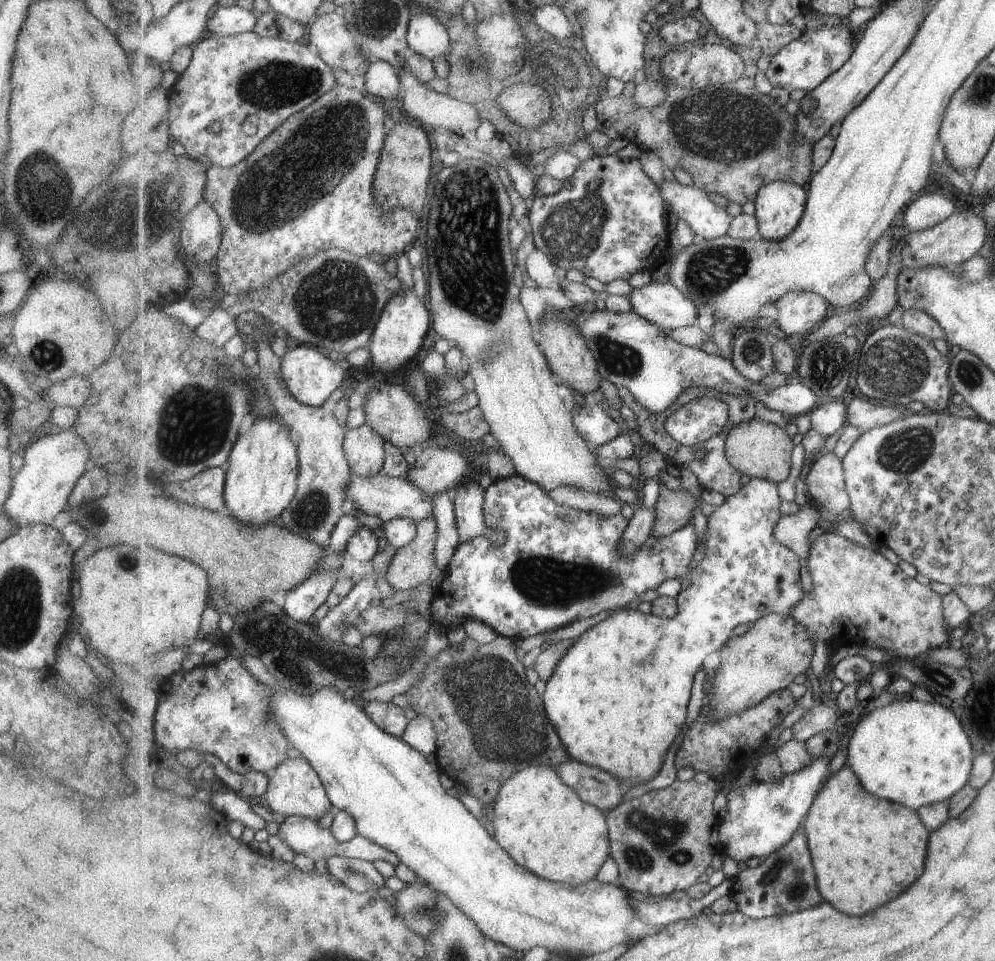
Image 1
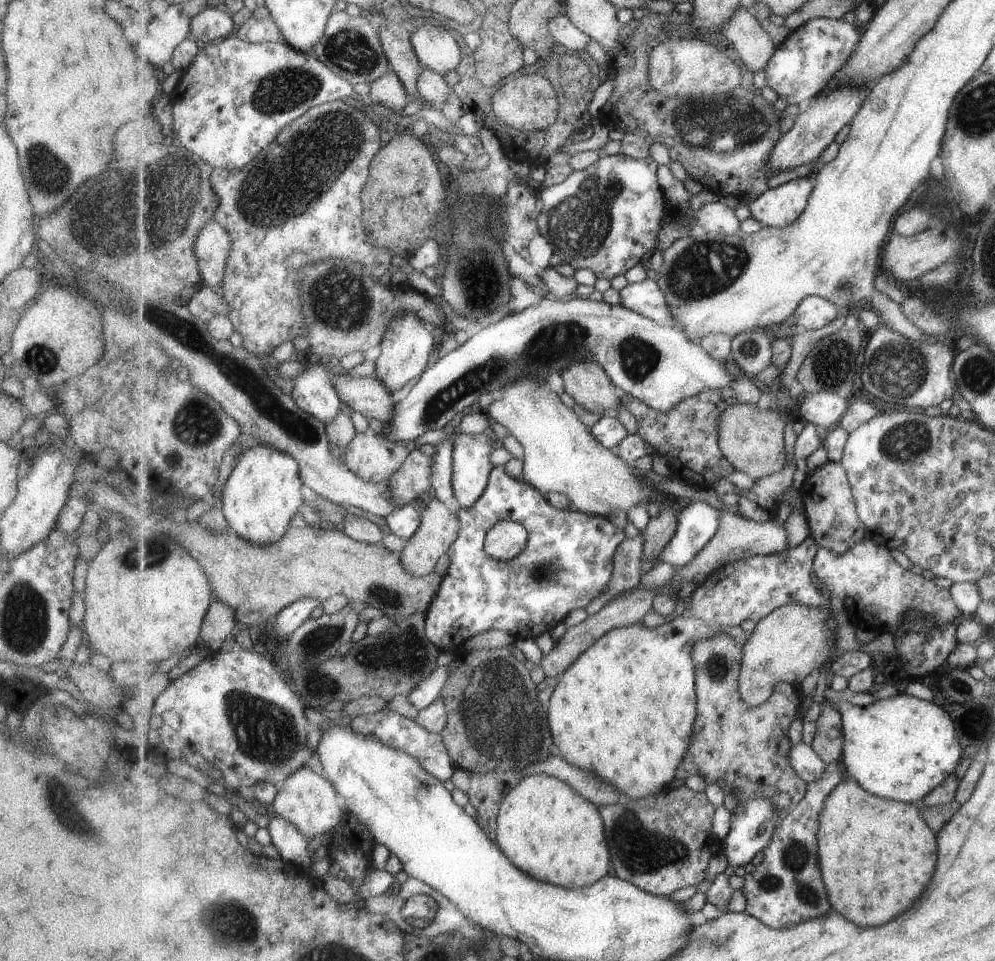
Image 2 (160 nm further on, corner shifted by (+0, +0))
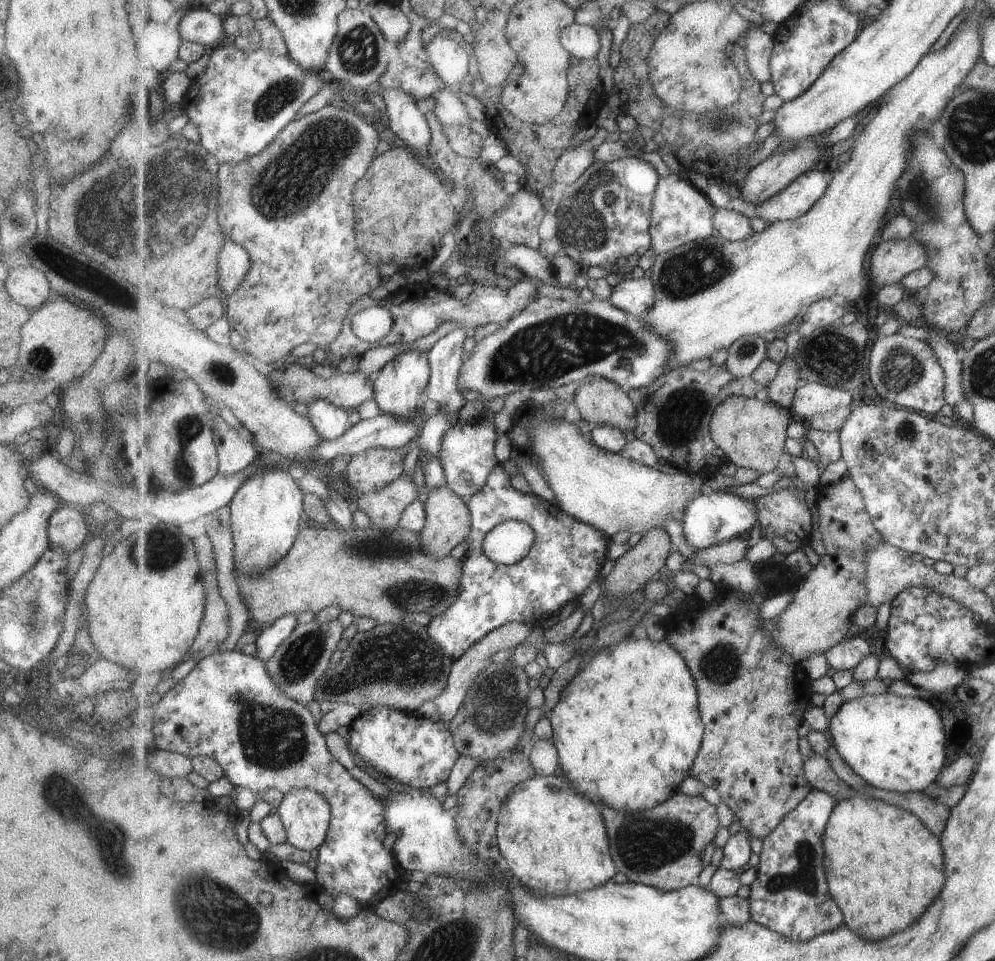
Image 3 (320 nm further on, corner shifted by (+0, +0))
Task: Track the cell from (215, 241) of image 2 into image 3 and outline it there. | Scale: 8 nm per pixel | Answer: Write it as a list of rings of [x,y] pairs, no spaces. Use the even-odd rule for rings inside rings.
[[[226,238],[220,250],[218,265],[219,285],[226,297],[232,295],[241,286],[244,276],[251,270],[252,258],[243,245]]]

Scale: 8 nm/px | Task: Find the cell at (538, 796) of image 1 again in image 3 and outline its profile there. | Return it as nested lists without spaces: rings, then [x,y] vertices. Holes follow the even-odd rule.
[[[535,776],[519,783],[501,807],[498,843],[510,874],[527,889],[544,895],[580,894],[603,886],[619,872],[612,857],[604,813],[591,799],[577,792],[565,776]]]

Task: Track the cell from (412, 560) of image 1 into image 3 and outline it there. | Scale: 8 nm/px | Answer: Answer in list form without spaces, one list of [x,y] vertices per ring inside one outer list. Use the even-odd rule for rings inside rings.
[[[449,485],[429,490],[429,495],[425,500],[427,522],[420,532],[426,553],[438,559],[449,556],[451,550],[457,548],[471,534],[472,512],[467,502],[464,497],[457,494]]]

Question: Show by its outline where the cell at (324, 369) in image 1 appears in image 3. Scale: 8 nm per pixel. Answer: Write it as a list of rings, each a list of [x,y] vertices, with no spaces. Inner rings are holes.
[[[317,399],[307,408],[315,430],[329,441],[334,441],[349,430],[350,411],[337,406],[330,400]]]

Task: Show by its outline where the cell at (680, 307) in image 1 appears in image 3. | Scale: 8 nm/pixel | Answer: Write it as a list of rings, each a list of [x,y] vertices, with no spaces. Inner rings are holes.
[[[651,277],[623,279],[614,286],[609,301],[636,318],[643,318],[656,303],[656,286]]]

